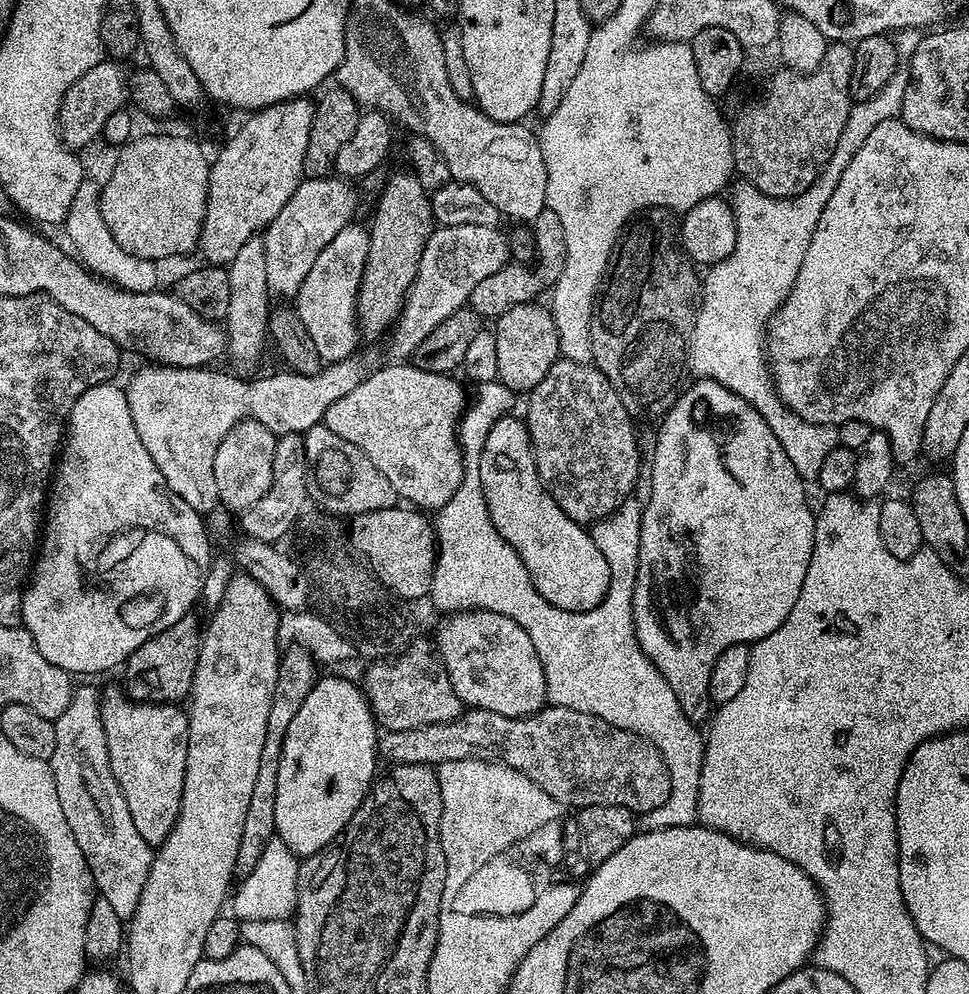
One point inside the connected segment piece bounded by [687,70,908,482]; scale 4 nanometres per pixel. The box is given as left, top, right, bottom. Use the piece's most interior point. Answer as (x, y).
(740, 295)

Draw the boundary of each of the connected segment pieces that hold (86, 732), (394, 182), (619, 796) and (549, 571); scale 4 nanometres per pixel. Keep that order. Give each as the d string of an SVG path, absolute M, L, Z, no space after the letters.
M91 683L73 687L70 704L54 722L56 745L50 763L62 814L66 814L70 834L74 834L88 860L95 891L110 902L120 920L127 922L138 910L138 898L142 898L142 886L150 874L154 848L134 827L126 798L122 798L122 790L110 770L106 730L100 717L101 693L88 684Z
M407 171L396 172L385 182L368 228L368 253L356 299L356 323L361 333L372 340L380 335L381 339L399 318L434 227L429 189L415 171Z
M545 706L532 716L519 716L518 718L510 718L506 714L494 714L494 710L468 708L461 711L460 716L450 722L431 724L430 726L418 726L414 730L384 732L378 740L378 752L383 759L384 756L388 759L387 763L389 765L427 764L429 766L439 766L446 762L458 762L459 760L489 760L492 764L505 764L522 774L526 774L526 778L530 778L530 782L534 782L539 788L546 790L546 794L550 794L550 798L554 798L568 810L579 810L586 806L626 806L631 812L643 814L654 810L658 806L662 806L668 801L668 795L672 789L670 786L670 774L668 773L668 767L662 758L662 754L646 738L642 738L638 734L618 728L604 721L596 716L593 711L570 710L569 708L558 708L555 706Z
M509 414L490 426L482 446L480 473L490 522L522 558L534 590L558 610L585 612L597 608L608 596L610 570L596 550L589 529L569 519L546 490L532 453L528 425L521 417L519 420Z

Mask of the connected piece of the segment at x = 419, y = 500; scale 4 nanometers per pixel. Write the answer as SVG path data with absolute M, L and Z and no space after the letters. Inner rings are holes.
M411 362L377 367L350 394L334 402L323 423L338 438L354 442L394 486L397 497L420 510L439 510L464 481L458 429L466 407L464 388L451 375L427 372Z

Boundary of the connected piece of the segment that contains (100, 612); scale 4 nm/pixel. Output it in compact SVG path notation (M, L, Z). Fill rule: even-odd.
M116 382L99 384L86 390L86 394L82 394L78 402L74 402L68 415L66 437L59 449L58 463L50 480L50 503L47 505L46 519L42 524L42 543L34 556L34 575L27 581L22 592L22 621L28 629L30 638L34 638L34 646L42 650L42 658L46 658L46 662L54 662L54 666L69 674L81 672L84 678L92 678L88 676L94 675L95 672L119 669L124 661L130 658L130 654L134 654L134 650L142 646L142 642L174 626L174 622L178 622L193 611L192 607L195 606L196 600L198 604L204 591L205 571L214 559L211 546L204 544L207 540L210 540L210 533L206 527L205 517L190 506L186 506L186 502L182 502L178 494L168 489L166 478L162 478L162 470L154 466L154 458L150 458L146 446L142 446L142 438L138 438L138 430L134 430L134 418L130 418L127 391L121 385L119 388Z

